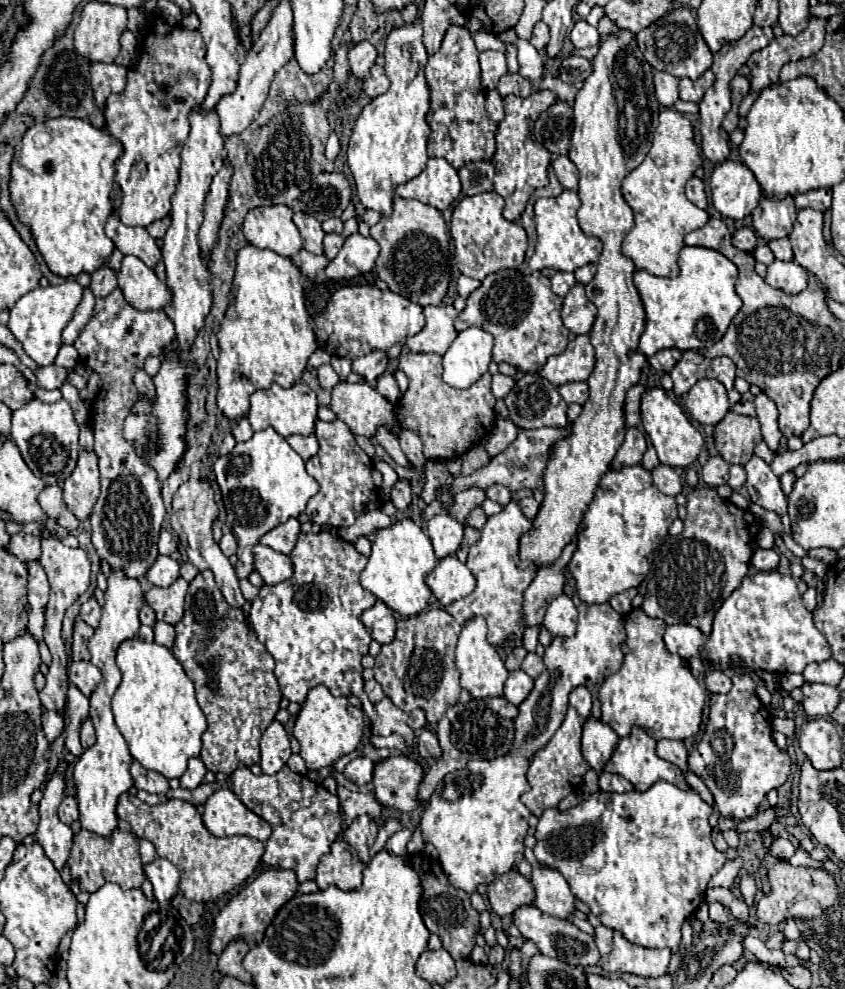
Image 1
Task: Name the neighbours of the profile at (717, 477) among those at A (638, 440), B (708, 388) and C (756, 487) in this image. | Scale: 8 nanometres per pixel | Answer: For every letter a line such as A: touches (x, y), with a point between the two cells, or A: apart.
A: apart
B: apart
C: apart

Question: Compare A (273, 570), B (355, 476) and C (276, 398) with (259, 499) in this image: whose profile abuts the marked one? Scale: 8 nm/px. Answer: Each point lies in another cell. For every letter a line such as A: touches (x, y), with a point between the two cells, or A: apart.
A: touches (252, 556)
B: touches (315, 481)
C: touches (273, 429)

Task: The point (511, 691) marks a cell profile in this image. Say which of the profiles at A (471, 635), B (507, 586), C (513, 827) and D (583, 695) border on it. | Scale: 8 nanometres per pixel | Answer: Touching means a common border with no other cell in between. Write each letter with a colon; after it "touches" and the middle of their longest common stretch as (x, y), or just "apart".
A: touches (503, 684)
B: apart
C: touches (527, 694)
D: apart

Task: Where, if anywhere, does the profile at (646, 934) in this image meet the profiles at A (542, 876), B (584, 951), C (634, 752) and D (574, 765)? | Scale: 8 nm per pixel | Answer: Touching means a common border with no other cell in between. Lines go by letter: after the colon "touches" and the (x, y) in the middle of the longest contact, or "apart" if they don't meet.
A: touches (559, 873)
B: apart
C: touches (661, 780)
D: touches (547, 808)

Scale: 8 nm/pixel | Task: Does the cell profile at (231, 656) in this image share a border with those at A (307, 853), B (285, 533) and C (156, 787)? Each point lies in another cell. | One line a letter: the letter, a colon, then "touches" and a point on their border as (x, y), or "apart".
A: touches (238, 767)
B: apart
C: apart

